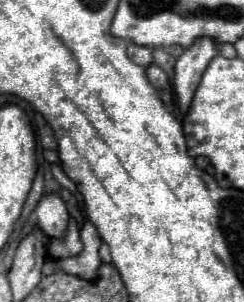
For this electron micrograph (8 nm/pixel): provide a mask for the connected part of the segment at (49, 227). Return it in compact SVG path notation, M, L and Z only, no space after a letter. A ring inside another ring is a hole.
M45 193L35 207L37 227L51 239L63 237L69 221L65 201L57 193Z

